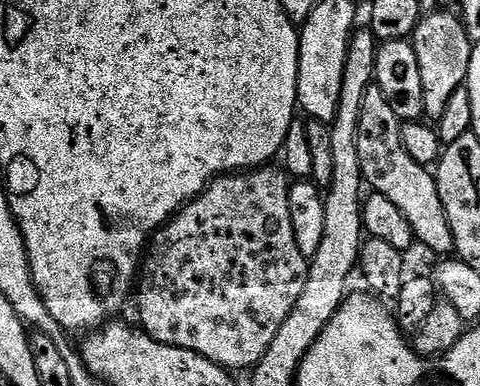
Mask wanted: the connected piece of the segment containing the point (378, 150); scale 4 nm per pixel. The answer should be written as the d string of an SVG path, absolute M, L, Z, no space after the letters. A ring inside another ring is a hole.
M372 86L362 101L362 117L358 121L358 157L362 161L364 182L375 194L387 197L410 221L416 243L433 251L436 257L453 254L454 237L450 233L450 221L446 221L446 209L442 209L442 197L438 197L436 176L429 168L418 165L402 145L401 119L386 102L382 89Z

